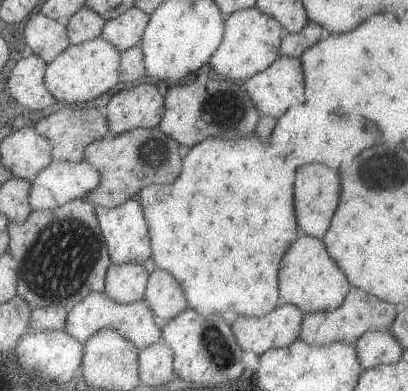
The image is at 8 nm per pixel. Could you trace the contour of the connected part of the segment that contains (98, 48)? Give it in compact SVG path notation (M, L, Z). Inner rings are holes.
M102 36L91 41L71 44L67 51L59 55L53 63L48 64L45 83L53 97L65 104L82 104L97 99L109 89L113 89L120 82L122 67L122 52Z

